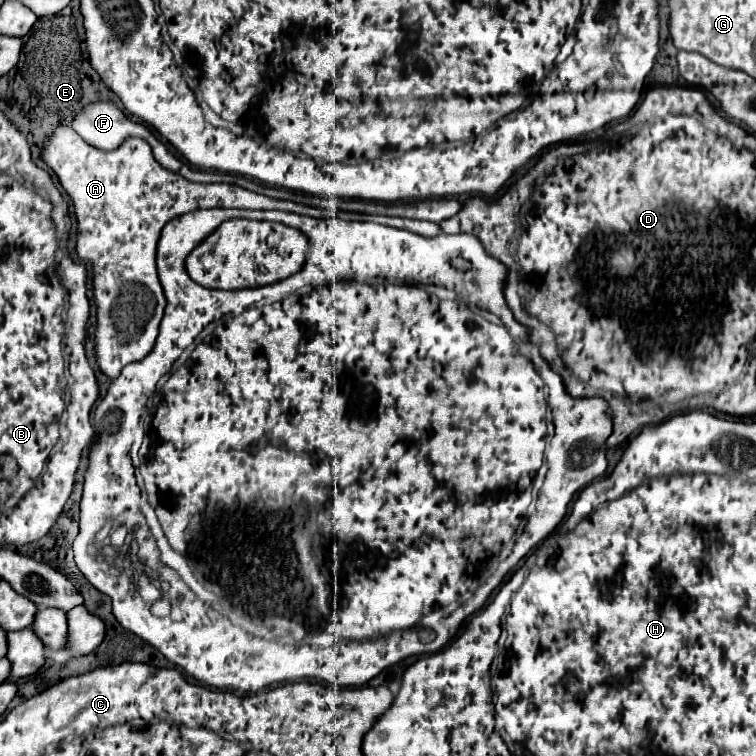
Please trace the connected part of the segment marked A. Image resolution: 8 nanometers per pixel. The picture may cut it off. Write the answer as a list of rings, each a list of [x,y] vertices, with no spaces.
[[[58,126],[46,136],[40,158],[54,170],[74,204],[78,220],[76,254],[80,260],[92,264],[92,294],[96,304],[94,354],[100,372],[112,380],[126,364],[146,358],[154,348],[158,326],[166,308],[162,284],[156,274],[156,242],[166,222],[176,216],[202,208],[286,210],[314,218],[342,216],[347,221],[370,220],[390,224],[394,228],[406,228],[408,232],[426,238],[440,234],[440,226],[426,220],[326,210],[268,198],[232,184],[190,182],[184,176],[162,168],[154,160],[152,148],[142,138],[128,138],[122,146],[118,146],[118,150],[104,152],[86,144],[72,126]]]

